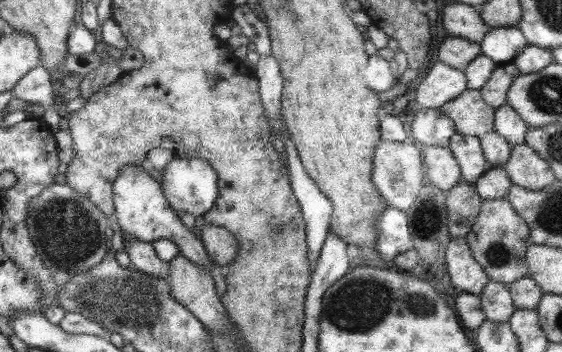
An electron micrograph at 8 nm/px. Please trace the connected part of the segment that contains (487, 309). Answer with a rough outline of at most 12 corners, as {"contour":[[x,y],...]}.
{"contour":[[490,281],[479,298],[489,321],[517,311],[509,286]]}

